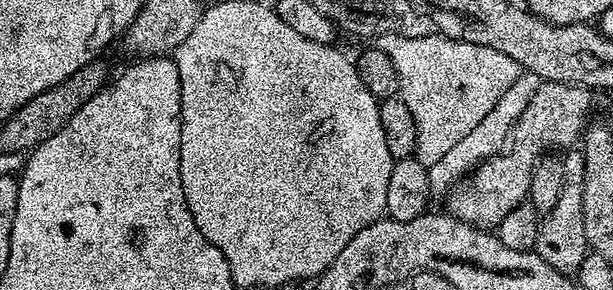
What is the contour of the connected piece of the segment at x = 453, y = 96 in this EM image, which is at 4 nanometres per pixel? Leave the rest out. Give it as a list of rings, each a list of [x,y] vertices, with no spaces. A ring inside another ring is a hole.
[[[398,34],[377,36],[375,47],[381,48],[394,62],[400,75],[400,99],[410,106],[416,127],[414,158],[430,168],[449,149],[453,149],[474,126],[494,108],[498,98],[514,86],[521,67],[510,54],[502,54],[490,46],[451,40],[448,36],[406,38]]]

